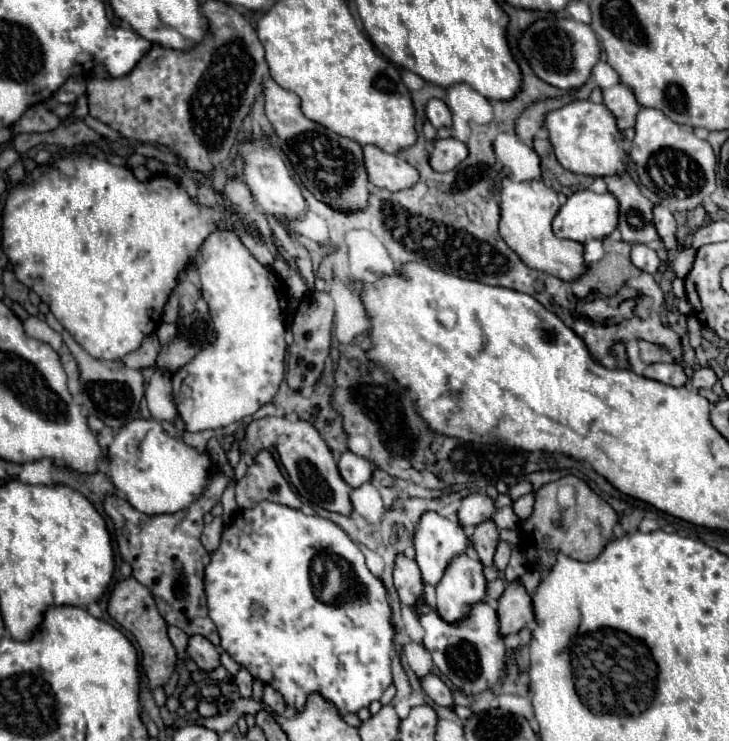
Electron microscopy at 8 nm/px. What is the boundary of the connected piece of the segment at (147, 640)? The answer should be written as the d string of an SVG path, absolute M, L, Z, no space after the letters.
M134 577L118 581L110 593L110 599L108 599L108 615L120 627L130 631L134 635L134 639L138 641L140 651L142 651L142 669L144 669L146 679L148 679L148 689L164 687L174 671L174 665L176 665L176 649L168 639L166 621L158 613L150 589L140 585Z

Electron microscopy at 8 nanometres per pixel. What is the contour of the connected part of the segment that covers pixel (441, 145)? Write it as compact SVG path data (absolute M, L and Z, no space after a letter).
M436 137L428 155L428 163L434 171L450 171L456 165L460 165L466 159L466 155L468 155L468 147L462 141L454 137L446 137L446 139Z

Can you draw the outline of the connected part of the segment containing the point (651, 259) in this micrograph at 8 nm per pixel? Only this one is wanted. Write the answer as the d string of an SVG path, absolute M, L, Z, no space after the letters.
M644 243L632 245L632 263L646 273L654 273L660 267L660 259L658 259L656 251Z

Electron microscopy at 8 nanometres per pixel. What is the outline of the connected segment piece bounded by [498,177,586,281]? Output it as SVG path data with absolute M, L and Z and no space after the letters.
M504 177L500 183L500 237L532 269L538 269L564 281L574 281L586 271L586 263L582 259L584 247L582 243L560 239L552 233L552 219L558 209L560 203L556 191L546 187L542 181L512 181L510 177Z

